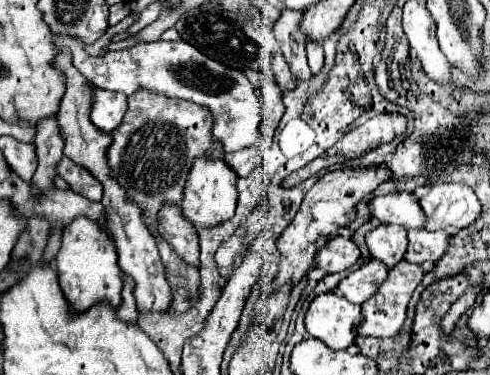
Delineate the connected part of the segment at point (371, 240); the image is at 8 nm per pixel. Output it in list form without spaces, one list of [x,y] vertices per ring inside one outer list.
[[[378,225],[366,233],[366,245],[374,259],[386,263],[388,267],[394,267],[406,255],[406,229],[400,225]]]

